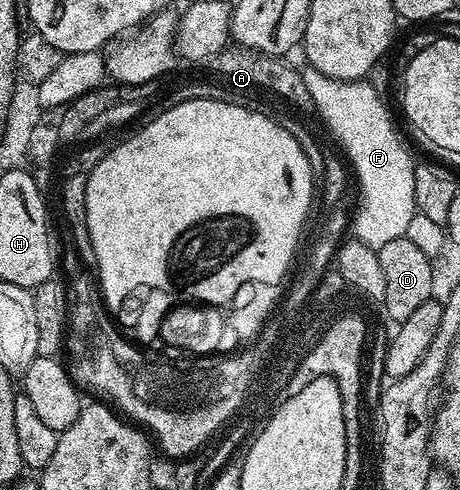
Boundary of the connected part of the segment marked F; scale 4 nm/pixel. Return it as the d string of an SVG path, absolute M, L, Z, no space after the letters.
M312 67L302 72L302 78L321 122L330 127L353 175L358 175L359 208L354 216L353 239L379 248L392 238L404 236L416 214L412 183L415 161L402 145L383 97L365 79L333 80Z

